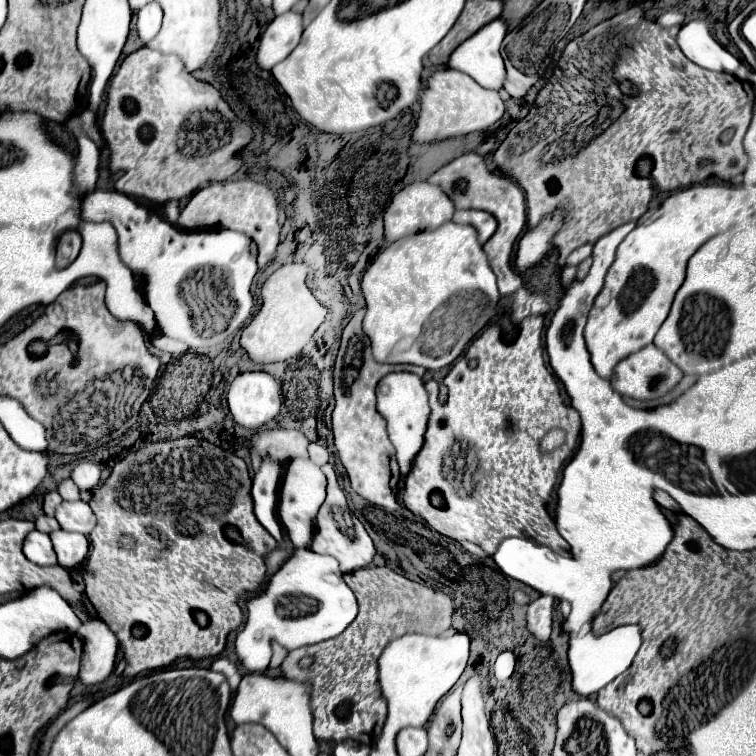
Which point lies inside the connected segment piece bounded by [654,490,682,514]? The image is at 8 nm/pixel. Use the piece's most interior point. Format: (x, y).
(665, 500)

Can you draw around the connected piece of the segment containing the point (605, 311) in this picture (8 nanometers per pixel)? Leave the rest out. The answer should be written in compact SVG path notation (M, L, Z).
M690 186L666 198L652 218L638 224L622 240L604 282L604 288L610 290L610 300L608 304L590 310L584 328L592 366L602 378L610 380L614 366L622 358L654 340L654 334L670 312L674 294L684 282L686 262L690 256L704 242L734 226L746 208L750 212L748 192L744 186Z

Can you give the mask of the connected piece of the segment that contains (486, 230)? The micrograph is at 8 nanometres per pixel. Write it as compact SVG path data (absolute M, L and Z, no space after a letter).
M458 210L454 214L452 222L456 222L456 224L470 224L472 228L476 228L480 244L484 244L494 234L494 228L496 228L494 216L490 216L488 212L482 212L482 210Z

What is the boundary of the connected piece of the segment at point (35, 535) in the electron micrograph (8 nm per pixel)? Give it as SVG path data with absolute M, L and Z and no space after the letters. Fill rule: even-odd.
M38 530L30 532L30 536L26 536L24 540L24 556L30 558L30 562L38 564L38 566L54 566L56 556L54 556L54 548L50 542L48 534L42 534Z

